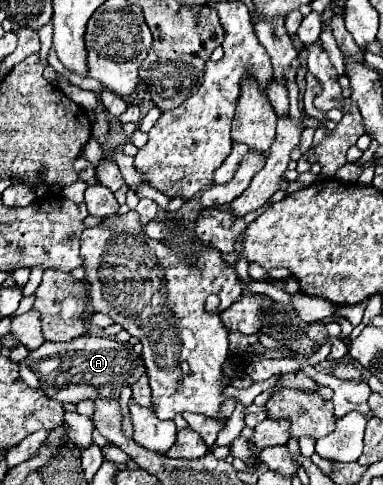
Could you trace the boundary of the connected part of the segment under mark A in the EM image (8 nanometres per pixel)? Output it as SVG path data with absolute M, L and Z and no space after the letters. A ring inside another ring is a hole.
M84 337L74 339L72 343L44 343L36 351L32 351L24 361L20 361L20 377L28 387L42 389L44 395L56 399L60 403L78 403L82 399L96 399L96 395L112 395L116 391L120 395L124 385L134 385L140 379L140 367L144 367L142 357L134 353L128 343L118 343L110 337Z

